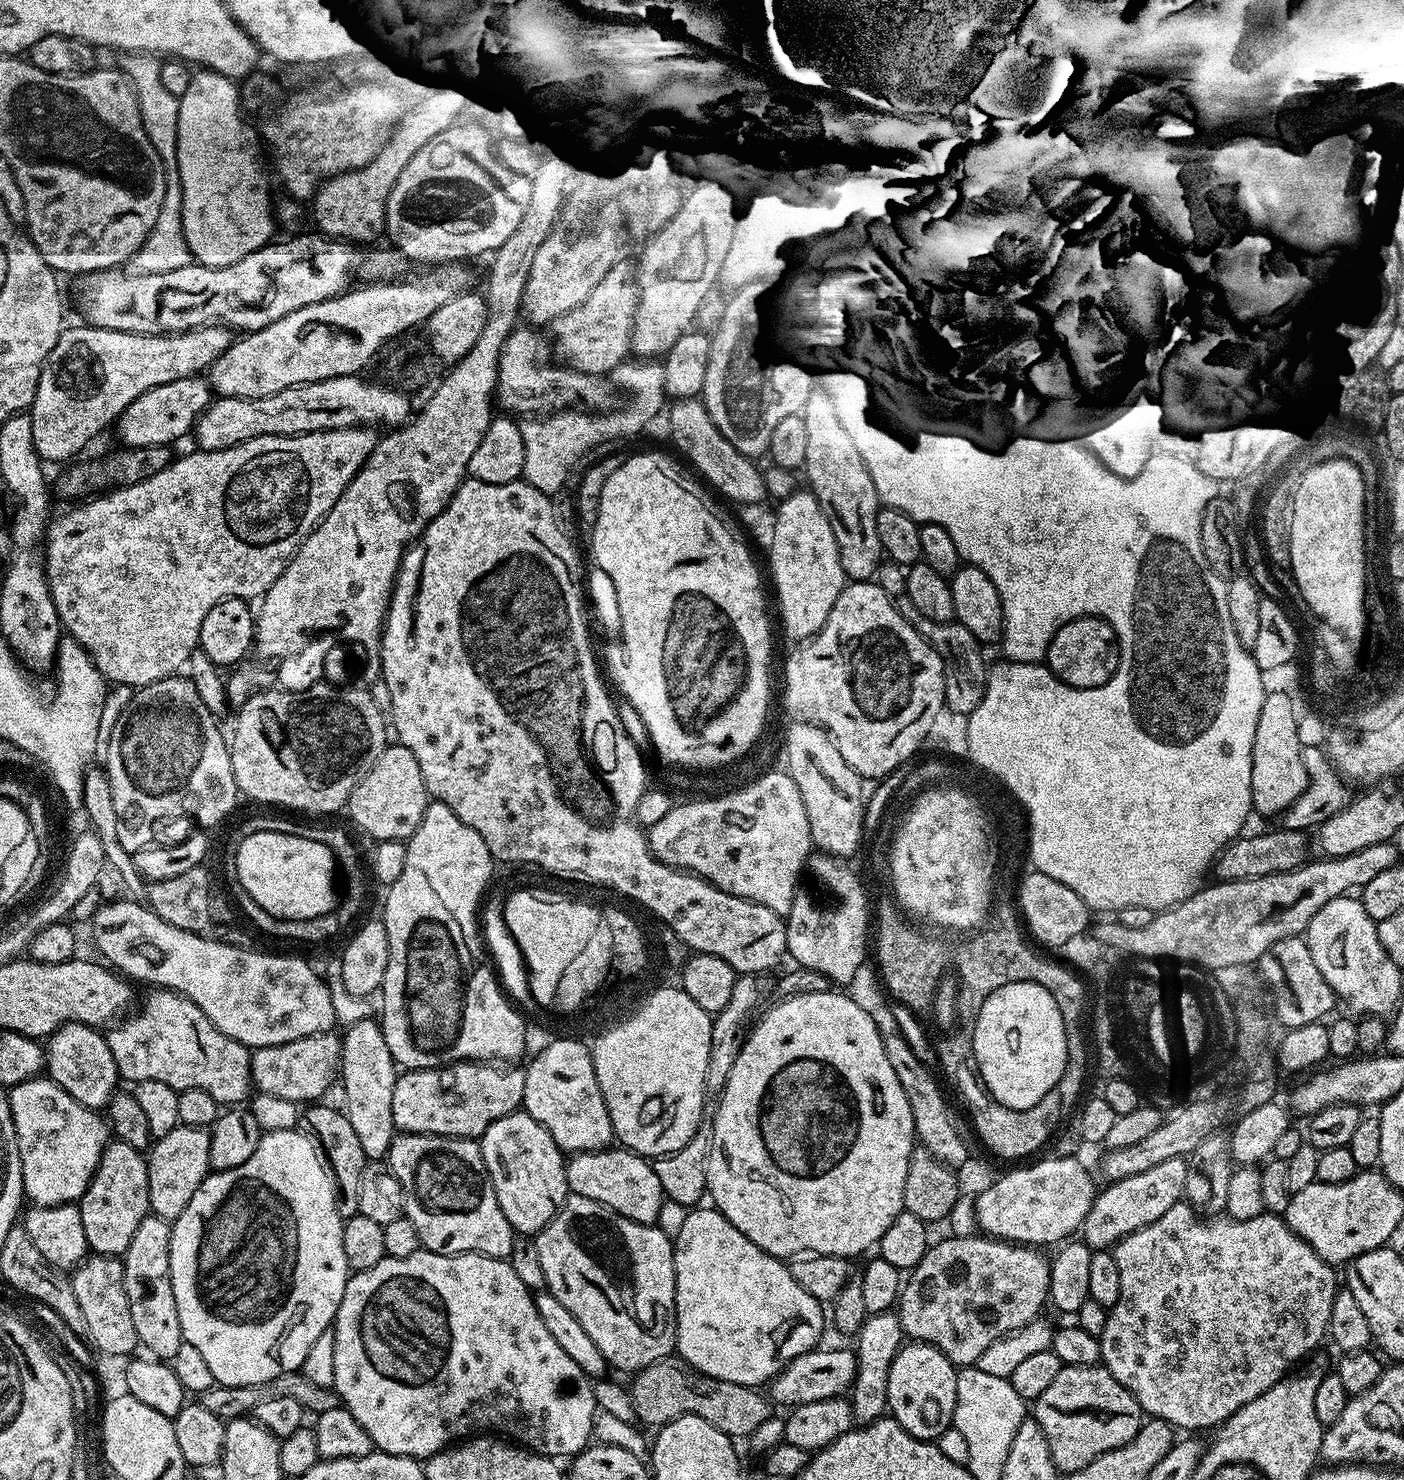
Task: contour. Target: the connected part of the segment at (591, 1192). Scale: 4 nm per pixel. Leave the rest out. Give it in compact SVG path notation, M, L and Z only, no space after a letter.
M609 1146L569 1155L564 1169L566 1170L568 1191L571 1195L594 1198L594 1202L602 1202L602 1206L622 1214L622 1218L630 1218L639 1224L655 1224L658 1218L658 1210L662 1210L666 1197L662 1190L662 1182L658 1182L658 1174L649 1157L640 1156L632 1149L623 1146Z

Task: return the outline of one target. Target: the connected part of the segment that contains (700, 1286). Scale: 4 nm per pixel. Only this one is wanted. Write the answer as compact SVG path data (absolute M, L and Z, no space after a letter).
M696 1206L689 1211L682 1231L674 1238L675 1351L681 1360L693 1364L702 1374L710 1374L710 1378L722 1378L722 1382L744 1384L748 1388L767 1385L792 1359L817 1347L826 1325L826 1312L820 1309L821 1301L798 1286L781 1257L754 1246L715 1207L704 1207Z

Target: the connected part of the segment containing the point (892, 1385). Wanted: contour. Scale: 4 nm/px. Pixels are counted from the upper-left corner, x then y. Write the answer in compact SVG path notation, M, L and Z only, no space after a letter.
M905 1343L890 1366L887 1411L891 1419L899 1422L914 1438L939 1441L942 1433L953 1427L957 1371L957 1365L951 1364L946 1354L942 1354L942 1350L934 1345Z

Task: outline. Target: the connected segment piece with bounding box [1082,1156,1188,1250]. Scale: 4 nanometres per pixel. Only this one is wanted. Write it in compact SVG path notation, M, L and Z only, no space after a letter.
M1178 1156L1170 1158L1168 1162L1158 1162L1158 1166L1142 1170L1142 1174L1105 1183L1097 1191L1084 1219L1082 1225L1084 1243L1093 1250L1108 1250L1119 1240L1134 1234L1139 1228L1150 1226L1150 1222L1158 1222L1158 1218L1162 1218L1162 1214L1166 1214L1170 1206L1181 1203L1187 1173L1187 1159Z

